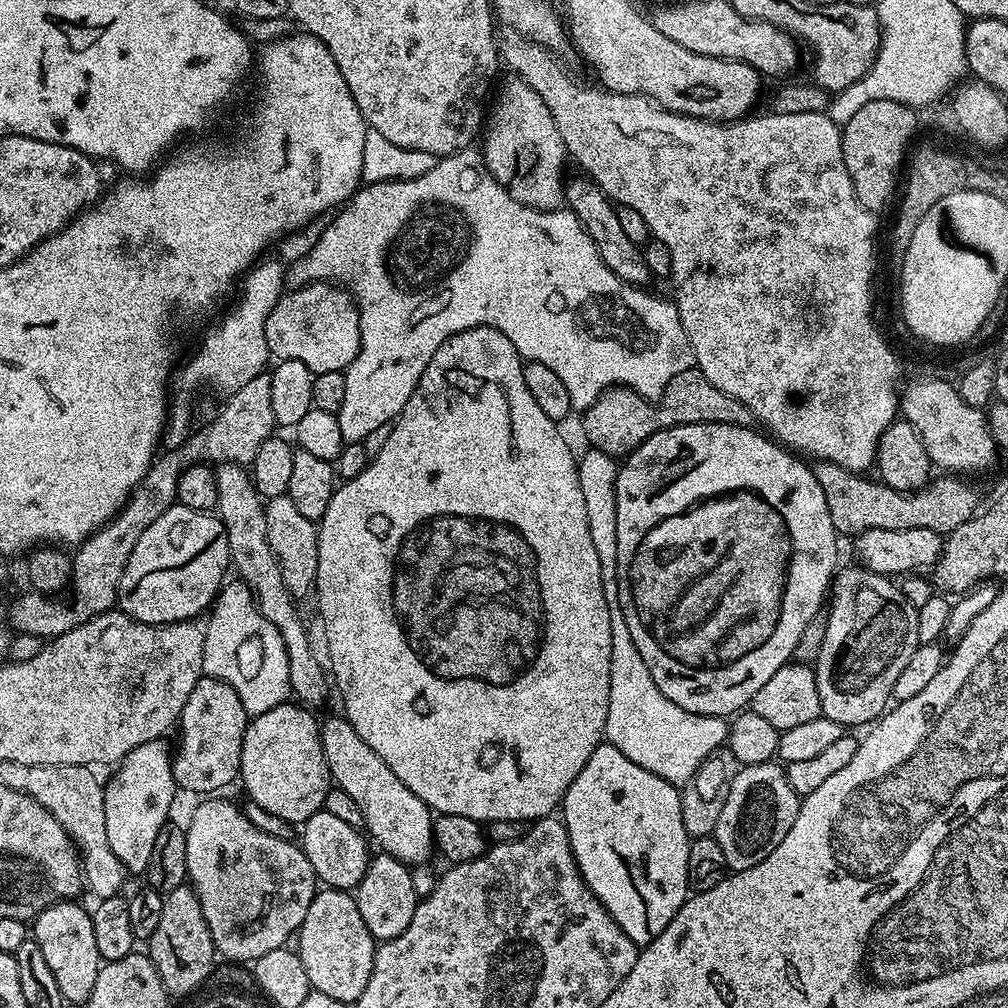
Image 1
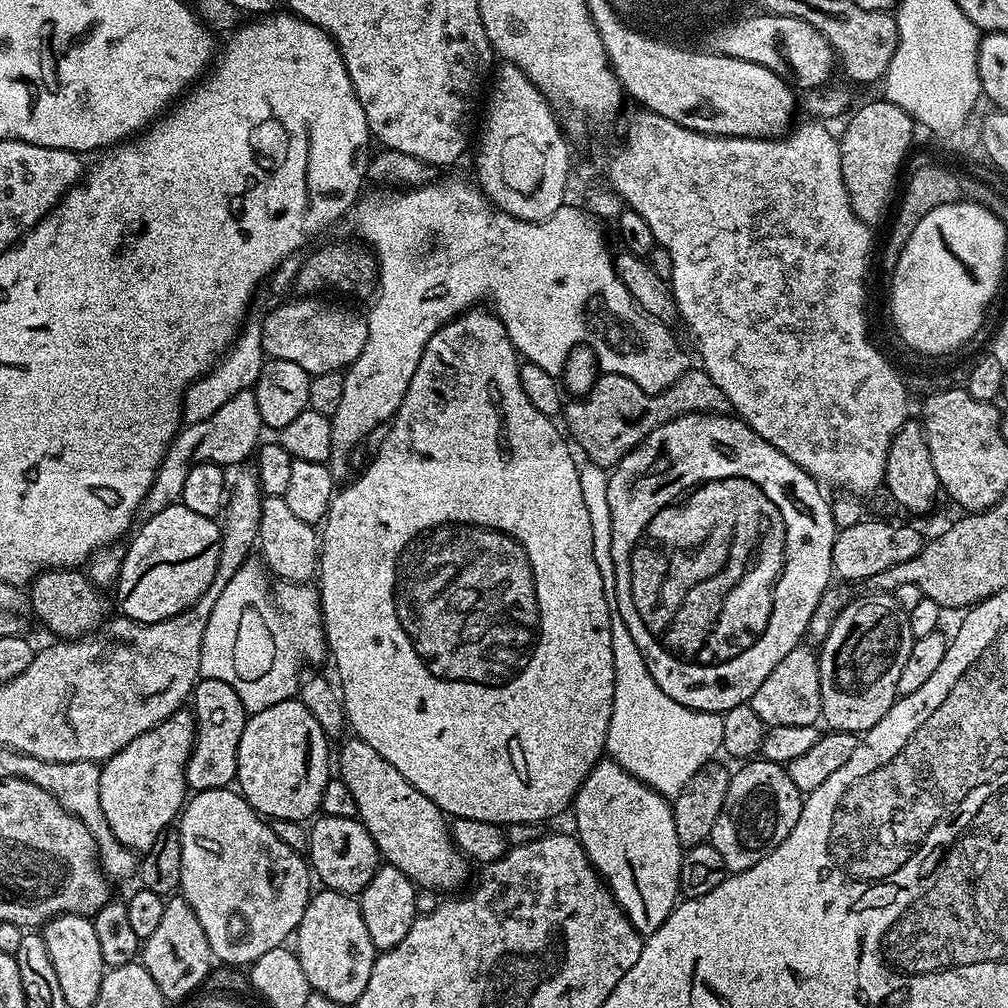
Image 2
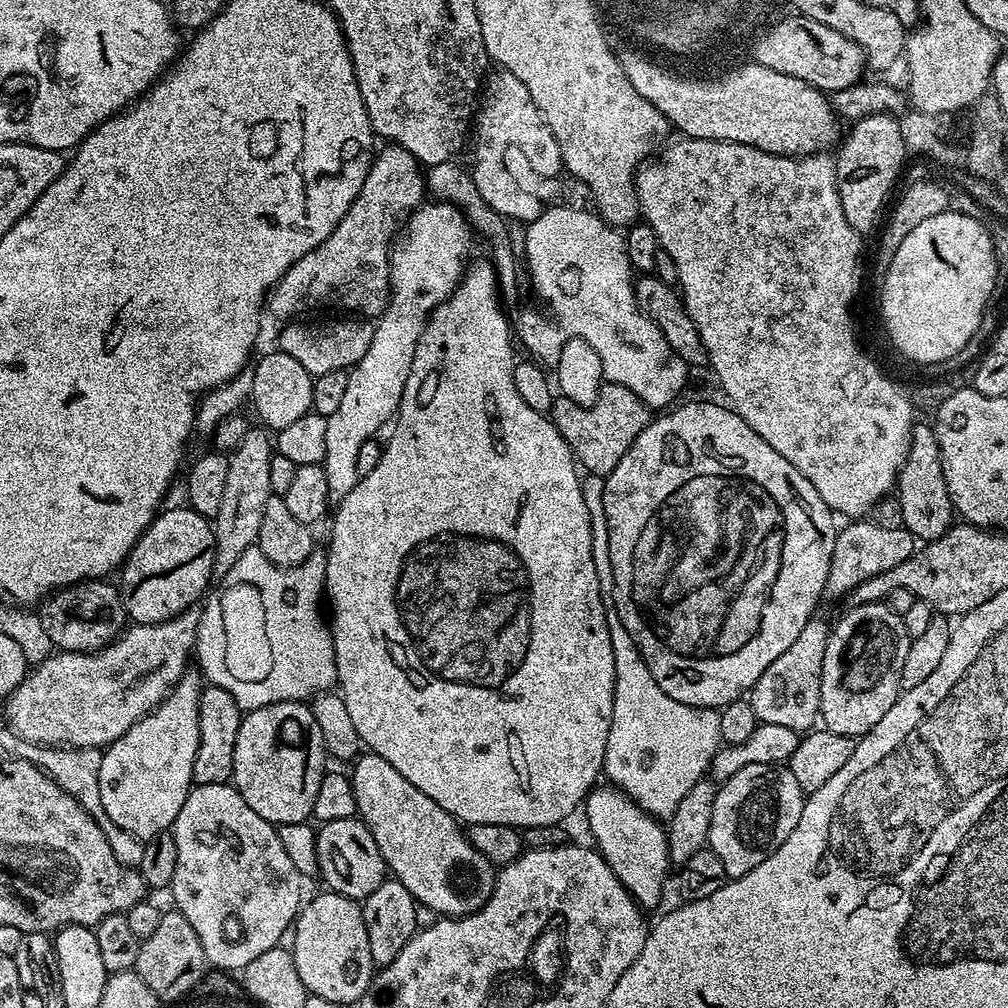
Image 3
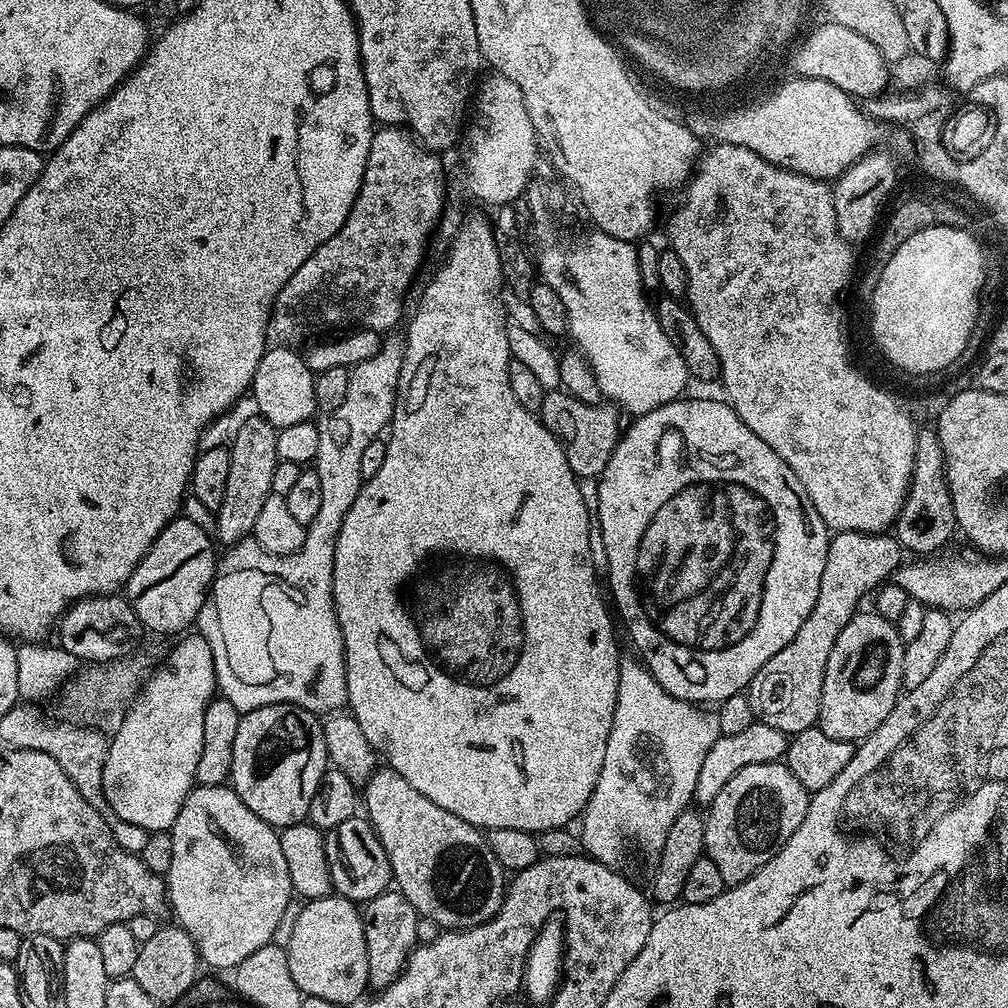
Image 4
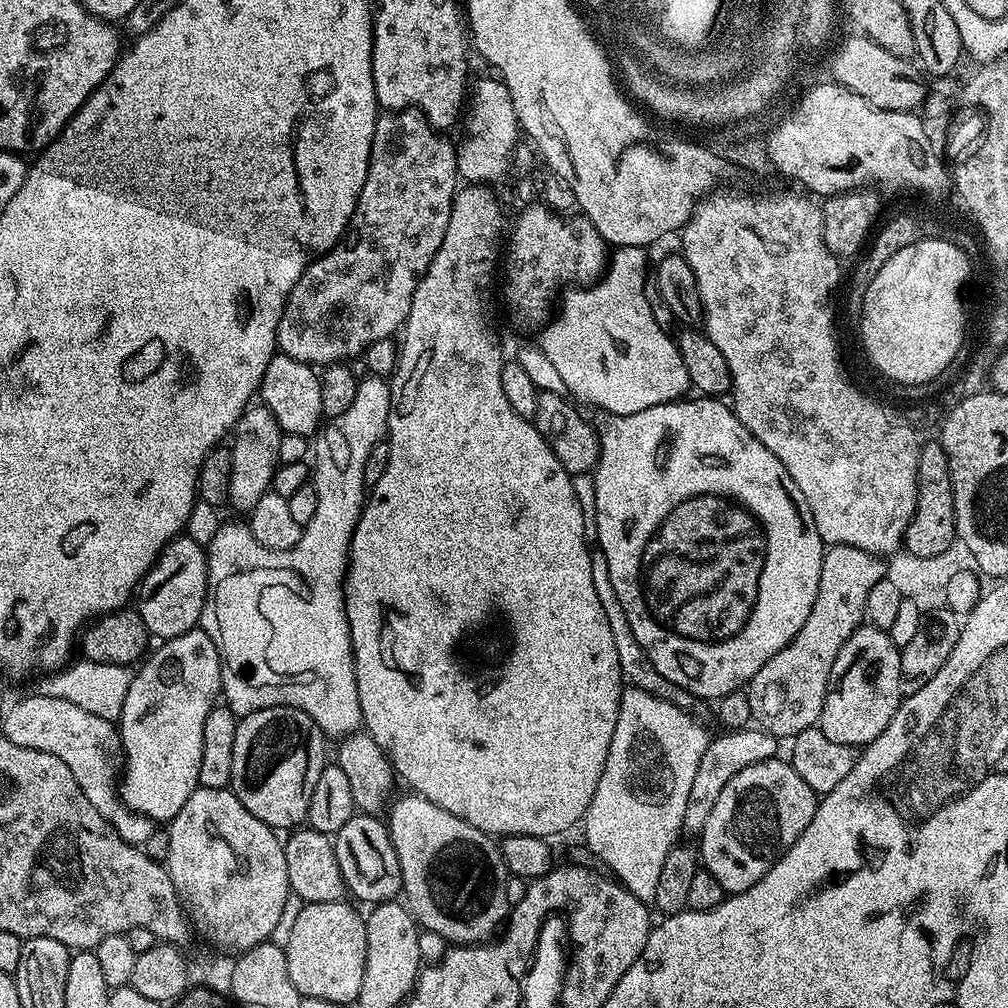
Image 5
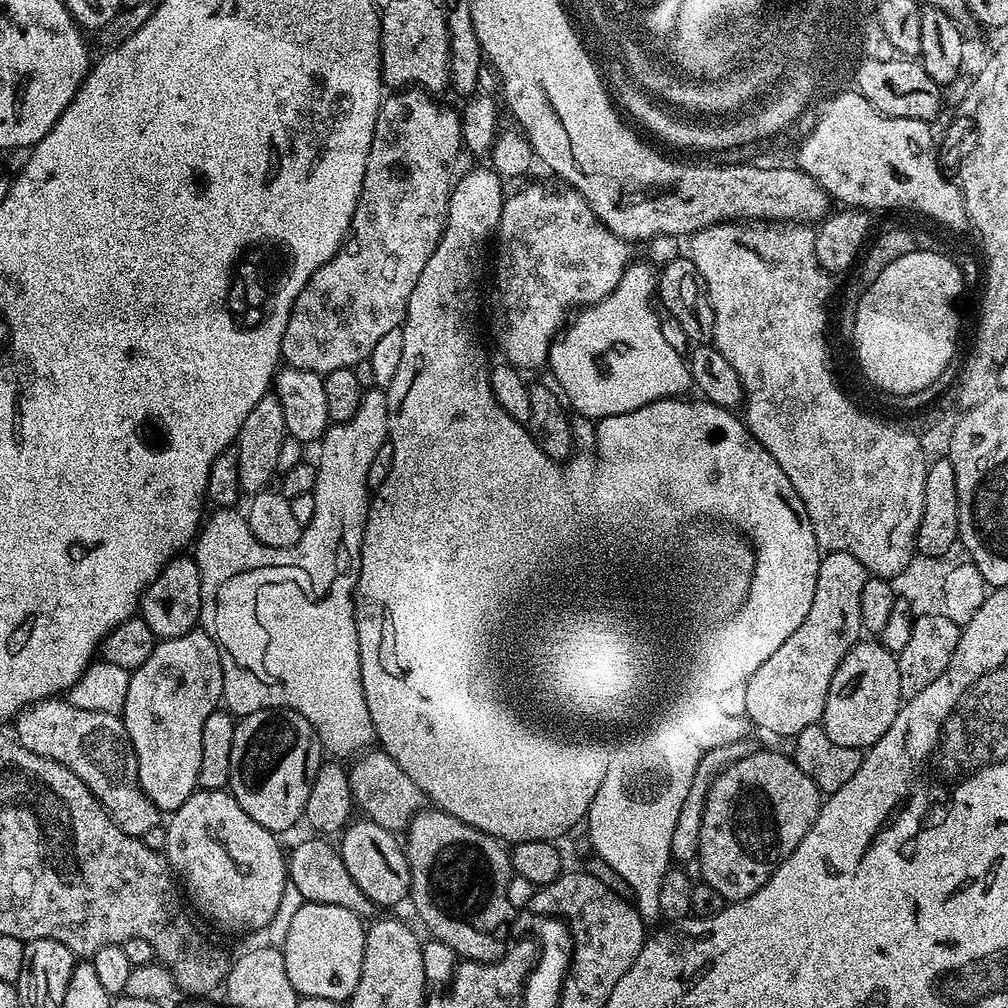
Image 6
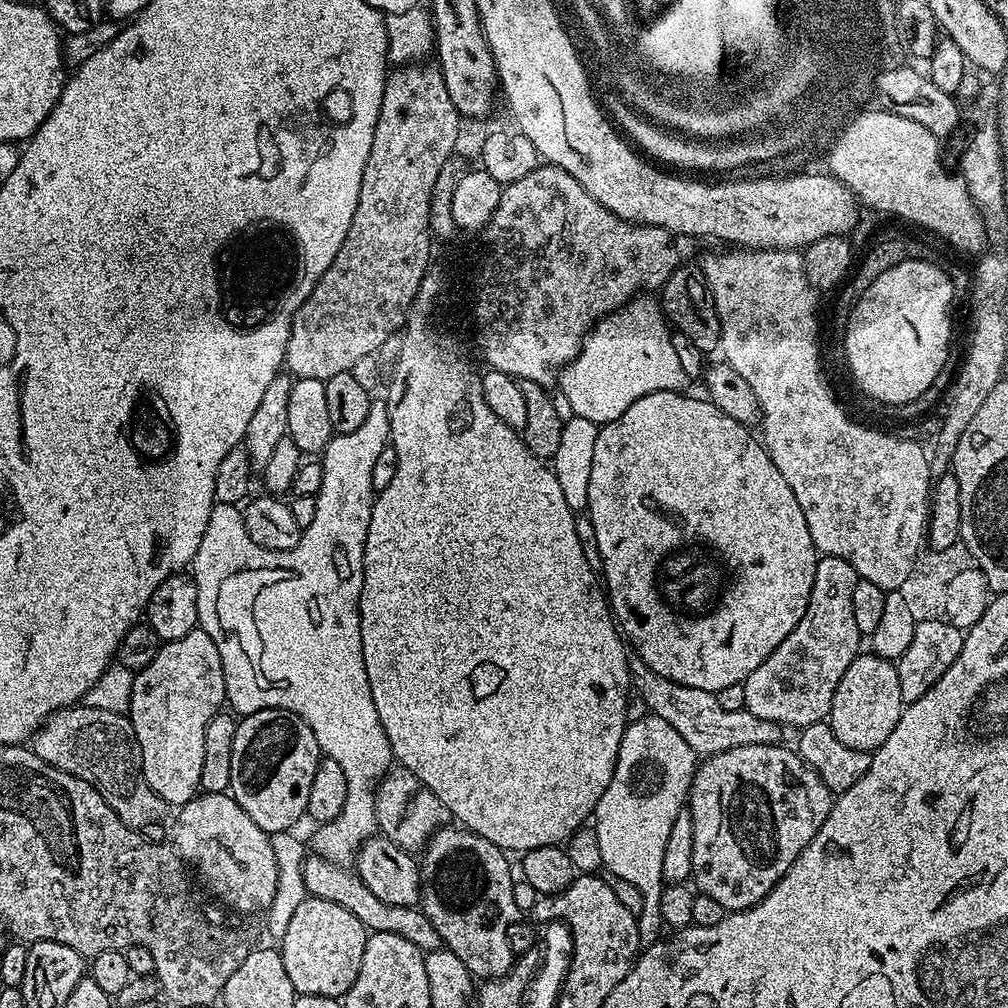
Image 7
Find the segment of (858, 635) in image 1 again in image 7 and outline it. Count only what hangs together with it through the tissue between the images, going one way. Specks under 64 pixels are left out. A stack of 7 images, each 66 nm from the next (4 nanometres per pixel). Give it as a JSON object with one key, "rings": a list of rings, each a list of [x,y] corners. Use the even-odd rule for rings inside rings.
{"rings":[[[861,654],[846,666],[846,674],[842,674],[838,690],[834,690],[834,702],[826,723],[834,730],[838,742],[871,754],[886,742],[886,738],[890,738],[890,730],[898,726],[898,718],[905,707],[895,663],[875,654]]]}

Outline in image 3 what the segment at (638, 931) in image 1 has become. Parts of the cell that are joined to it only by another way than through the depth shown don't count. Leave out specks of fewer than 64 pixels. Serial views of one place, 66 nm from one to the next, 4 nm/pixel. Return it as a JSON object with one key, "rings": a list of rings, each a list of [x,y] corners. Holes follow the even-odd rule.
{"rings":[[[597,786],[588,793],[582,805],[582,813],[588,819],[588,828],[592,831],[594,847],[600,857],[616,872],[616,876],[626,886],[626,890],[636,899],[641,909],[649,910],[660,900],[664,892],[664,883],[668,880],[668,833],[665,825],[657,817],[643,812],[634,801],[615,786]],[[624,824],[624,852],[630,863],[636,867],[636,880],[628,876],[620,865],[620,827]]]}

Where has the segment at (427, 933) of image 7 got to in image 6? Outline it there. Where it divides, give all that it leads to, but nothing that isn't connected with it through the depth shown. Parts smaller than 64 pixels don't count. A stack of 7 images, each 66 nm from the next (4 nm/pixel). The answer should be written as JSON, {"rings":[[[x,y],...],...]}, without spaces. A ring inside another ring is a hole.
{"rings":[[[309,836],[310,838],[298,843],[294,850],[286,858],[288,865],[289,883],[302,894],[305,903],[318,905],[332,905],[345,907],[356,916],[370,918],[375,915],[376,906],[372,900],[366,898],[354,878],[350,877],[349,871],[342,862],[339,849],[320,836]]]}

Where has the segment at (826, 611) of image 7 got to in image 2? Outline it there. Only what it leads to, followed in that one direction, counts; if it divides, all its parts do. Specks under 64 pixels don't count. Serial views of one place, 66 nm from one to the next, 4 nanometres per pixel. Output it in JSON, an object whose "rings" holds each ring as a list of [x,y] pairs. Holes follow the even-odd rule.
{"rings":[[[865,518],[854,526],[837,531],[832,571],[841,581],[863,582],[874,574],[882,574],[882,570],[890,570],[890,566],[898,566],[898,562],[914,558],[925,543],[925,537],[920,537],[919,530],[908,524],[887,524],[884,520]],[[801,642],[766,677],[766,682],[750,701],[754,714],[765,726],[810,726],[821,719],[822,686],[820,685],[820,658],[815,647]]]}

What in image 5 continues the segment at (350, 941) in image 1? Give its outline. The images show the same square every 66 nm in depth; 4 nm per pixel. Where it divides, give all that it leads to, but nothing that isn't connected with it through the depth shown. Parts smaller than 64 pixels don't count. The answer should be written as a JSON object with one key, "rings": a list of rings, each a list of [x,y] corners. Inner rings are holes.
{"rings":[[[326,902],[325,904],[305,904],[304,908],[298,914],[298,919],[294,922],[294,930],[290,930],[290,942],[284,947],[286,954],[286,966],[290,970],[290,982],[299,990],[301,997],[304,998],[322,998],[330,1002],[338,1002],[341,1006],[351,1005],[358,998],[362,990],[362,974],[366,966],[366,926],[365,917],[359,916],[354,909],[348,905],[348,902]]]}

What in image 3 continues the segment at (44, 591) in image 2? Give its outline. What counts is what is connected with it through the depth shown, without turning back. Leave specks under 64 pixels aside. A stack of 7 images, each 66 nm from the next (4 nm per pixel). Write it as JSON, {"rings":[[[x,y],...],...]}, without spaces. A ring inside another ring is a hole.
{"rings":[[[104,578],[81,580],[79,584],[56,589],[39,605],[40,625],[50,638],[53,649],[62,652],[96,652],[123,633],[129,623],[128,611],[124,608],[119,587],[108,582]]]}

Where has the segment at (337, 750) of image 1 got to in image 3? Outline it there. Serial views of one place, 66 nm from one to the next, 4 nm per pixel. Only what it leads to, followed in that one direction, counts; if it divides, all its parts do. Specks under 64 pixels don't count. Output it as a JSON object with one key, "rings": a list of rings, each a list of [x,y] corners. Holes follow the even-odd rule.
{"rings":[[[364,754],[351,768],[359,819],[374,834],[394,879],[410,890],[417,905],[436,910],[440,918],[477,912],[494,890],[497,869],[468,841],[465,829],[434,798],[426,798],[418,786],[410,786],[386,758]]]}

